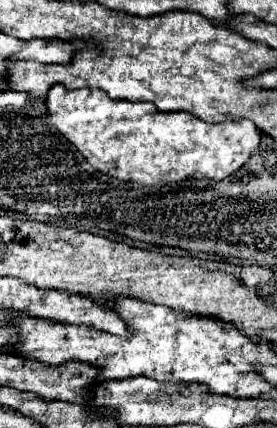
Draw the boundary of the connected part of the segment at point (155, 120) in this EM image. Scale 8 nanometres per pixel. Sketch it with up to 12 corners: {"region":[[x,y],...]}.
{"region":[[55,84],[51,124],[113,178],[223,180],[259,152],[207,124]]}

